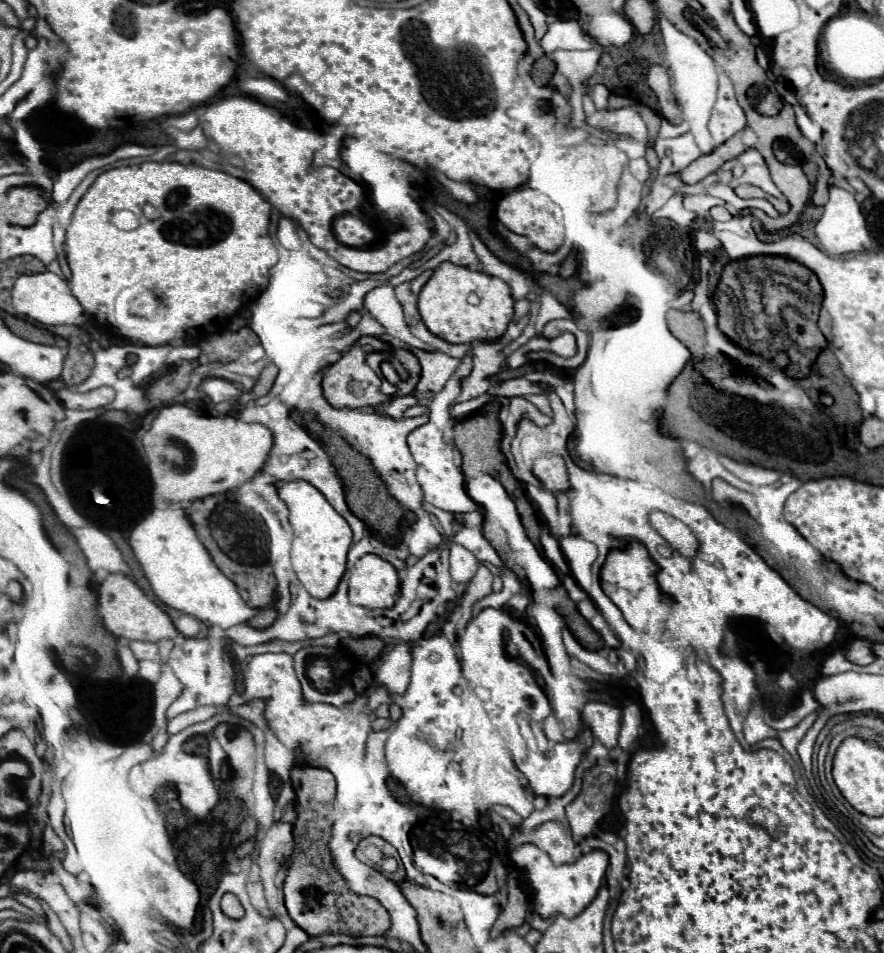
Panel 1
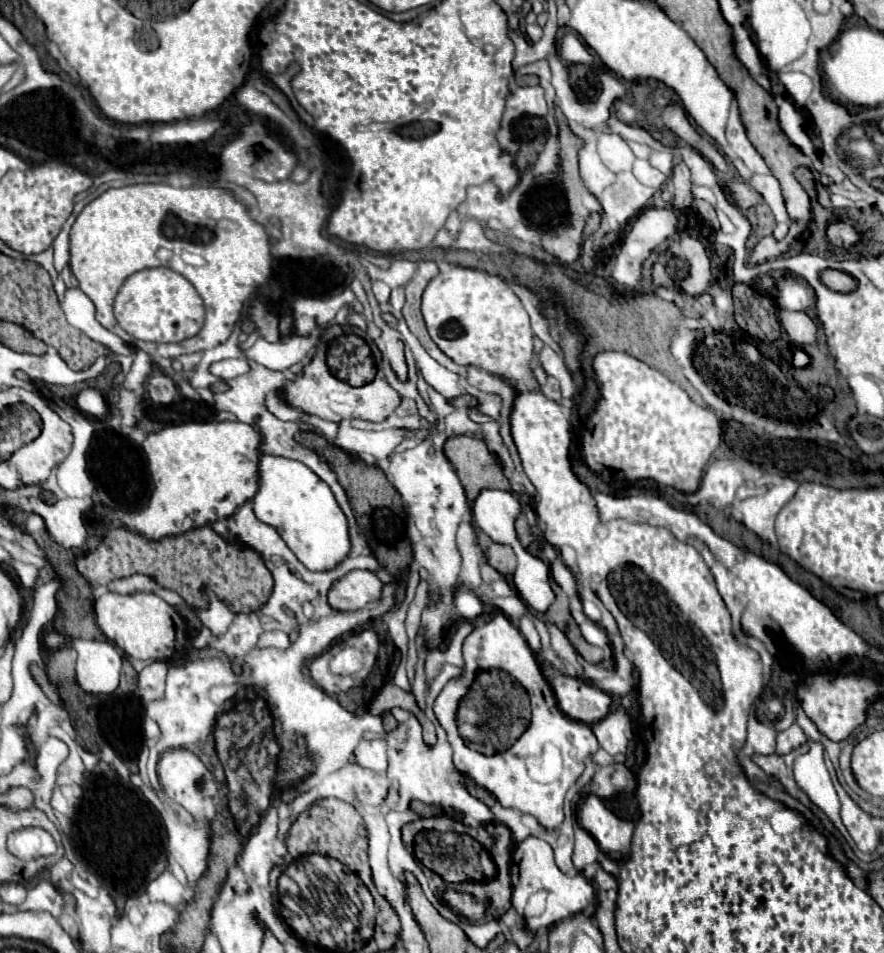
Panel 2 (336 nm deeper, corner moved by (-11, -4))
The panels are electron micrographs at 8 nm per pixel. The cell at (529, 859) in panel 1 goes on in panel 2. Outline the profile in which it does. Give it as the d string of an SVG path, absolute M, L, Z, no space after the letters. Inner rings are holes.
M529 836L529 838L525 838L523 842L517 844L509 872L511 872L511 886L513 886L513 908L519 914L525 912L525 906L527 906L531 894L535 894L539 890L547 892L547 906L545 906L543 914L527 918L527 928L533 930L533 932L539 930L539 928L549 928L551 924L555 924L563 918L569 918L573 914L579 914L581 910L585 910L595 900L593 882L589 878L585 878L583 874L577 874L573 878L563 874L559 870L559 866L555 864L553 848L545 840L535 838L535 836Z

